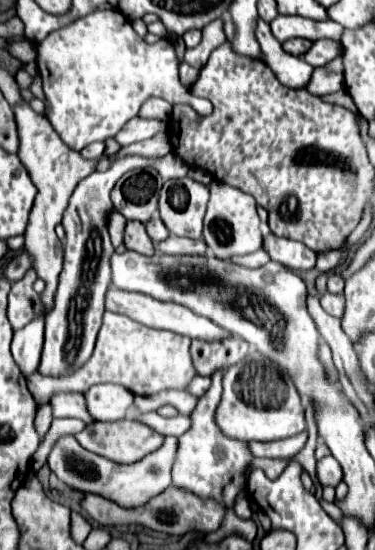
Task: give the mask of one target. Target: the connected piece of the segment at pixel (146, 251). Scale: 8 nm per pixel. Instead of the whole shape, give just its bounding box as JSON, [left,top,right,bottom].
[124,221,154,255]

